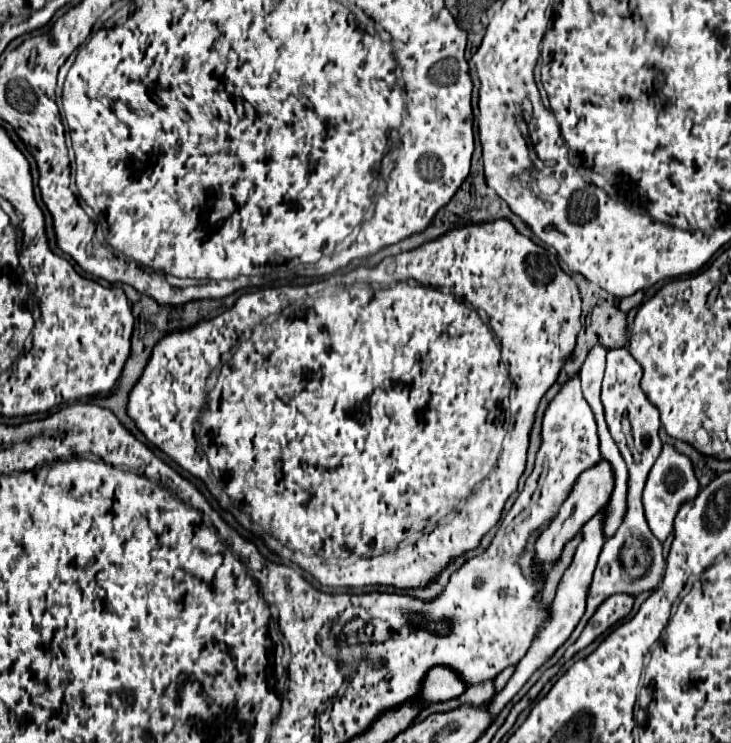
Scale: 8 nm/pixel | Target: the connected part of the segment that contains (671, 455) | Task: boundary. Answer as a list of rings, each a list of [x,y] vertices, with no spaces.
[[[663,445],[663,451],[649,473],[649,479],[647,479],[647,485],[643,491],[645,517],[647,517],[647,523],[657,539],[661,539],[661,541],[667,539],[667,535],[673,531],[673,519],[675,519],[679,507],[685,501],[691,501],[697,493],[699,493],[699,481],[695,477],[691,459],[687,459],[687,455],[675,451],[675,447]]]

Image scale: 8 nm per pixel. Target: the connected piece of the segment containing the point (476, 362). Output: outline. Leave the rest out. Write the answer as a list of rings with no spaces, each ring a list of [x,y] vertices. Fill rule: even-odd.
[[[499,219],[495,223],[451,229],[443,237],[429,241],[411,253],[401,253],[393,257],[393,263],[397,265],[397,269],[391,275],[387,273],[387,263],[383,261],[376,267],[360,266],[344,274],[342,285],[333,281],[333,275],[313,281],[309,285],[289,285],[289,289],[296,289],[296,298],[289,299],[288,294],[285,296],[283,288],[267,288],[247,293],[235,303],[233,309],[225,311],[223,315],[201,321],[191,329],[165,335],[153,349],[143,377],[129,393],[127,413],[153,445],[165,451],[191,475],[203,479],[209,491],[217,497],[217,501],[221,501],[225,509],[233,511],[235,501],[243,511],[251,515],[255,523],[263,527],[265,533],[275,535],[277,541],[293,549],[293,555],[297,555],[295,551],[299,551],[305,559],[301,567],[325,587],[391,585],[397,589],[421,589],[443,571],[449,559],[459,557],[461,553],[479,545],[481,537],[493,525],[497,525],[505,501],[517,489],[517,481],[525,471],[525,453],[537,405],[547,389],[555,383],[559,369],[571,355],[577,333],[582,327],[581,297],[577,283],[561,269],[557,257],[549,259],[549,251],[545,269],[545,249],[535,245],[525,235],[517,233],[517,229],[509,221]],[[291,302],[300,302],[301,311],[293,311],[289,315],[281,313]],[[275,311],[277,315],[281,313],[277,321],[273,325],[265,325],[263,319],[275,315]],[[251,327],[255,327],[251,339],[243,341],[239,351],[223,363],[219,381],[209,393],[207,401],[205,385],[209,375],[221,365],[221,357],[229,353],[239,337]],[[199,407],[203,407],[205,411],[201,415],[201,429],[195,439],[193,427],[199,421]]]

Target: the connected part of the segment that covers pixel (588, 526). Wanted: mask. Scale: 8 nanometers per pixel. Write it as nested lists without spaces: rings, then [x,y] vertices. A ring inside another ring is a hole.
[[[601,509],[595,517],[591,517],[591,519],[583,525],[583,529],[581,529],[583,541],[579,543],[577,553],[575,553],[575,559],[573,559],[571,567],[565,571],[565,575],[563,575],[563,579],[561,579],[561,583],[559,583],[557,597],[555,597],[555,601],[553,601],[553,617],[551,617],[551,621],[547,623],[547,627],[539,631],[539,637],[537,637],[535,643],[531,645],[529,653],[519,661],[519,665],[517,665],[513,677],[509,679],[509,683],[505,685],[505,689],[493,697],[493,703],[491,703],[491,711],[493,711],[493,713],[499,713],[499,711],[513,699],[513,695],[527,683],[527,679],[557,651],[557,647],[561,647],[561,645],[569,639],[569,635],[573,633],[577,621],[579,621],[581,615],[585,613],[585,599],[587,599],[591,575],[593,575],[595,565],[597,565],[597,557],[599,557],[599,553],[601,553],[601,547],[603,547],[603,543],[605,543],[603,519],[605,519],[605,509]]]

